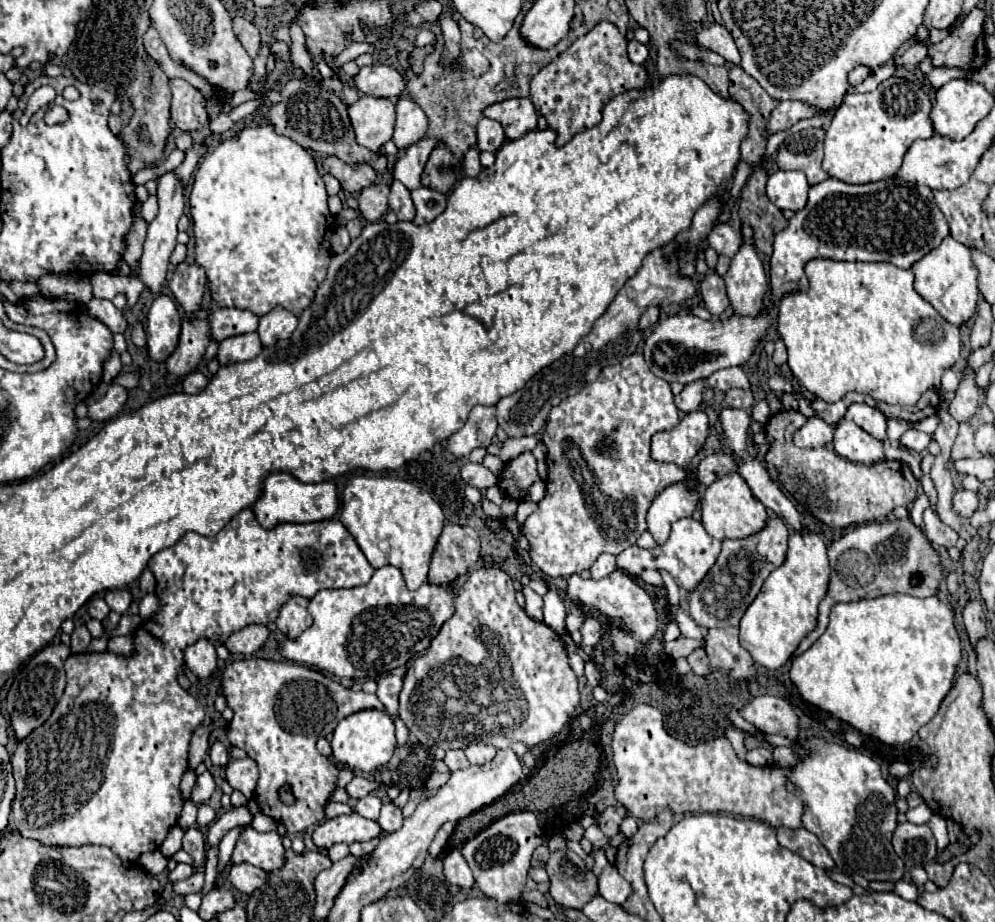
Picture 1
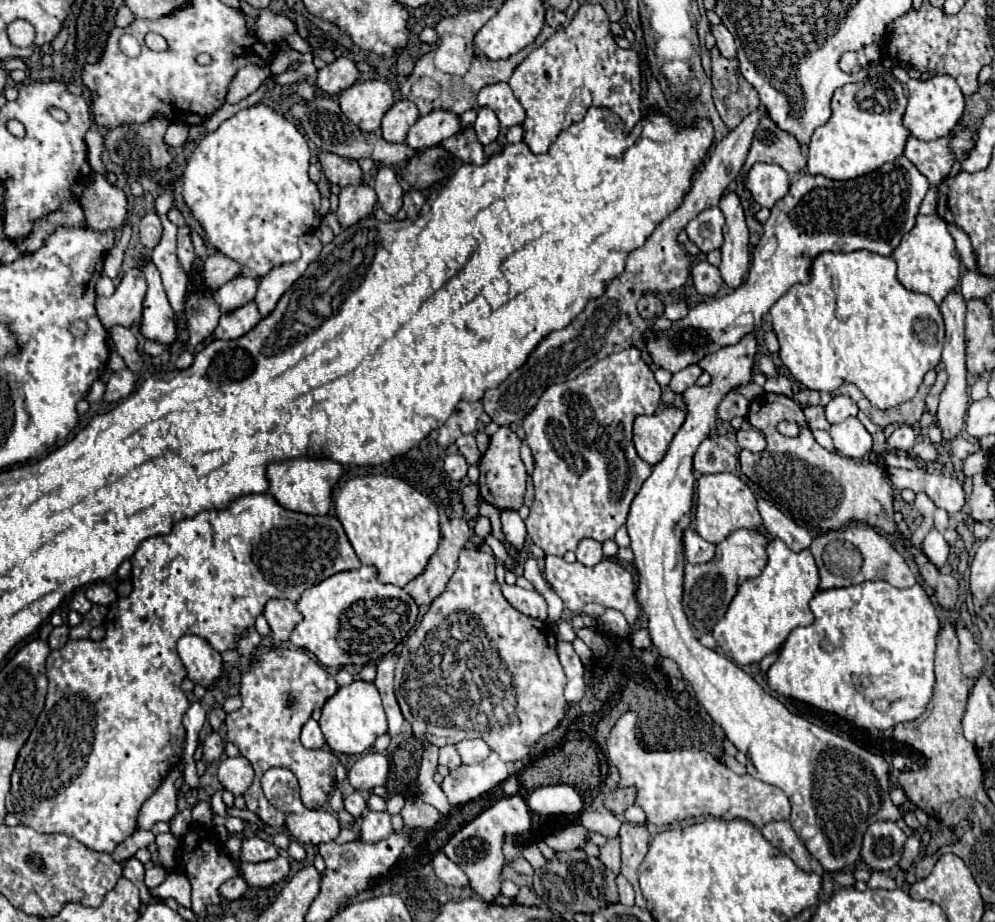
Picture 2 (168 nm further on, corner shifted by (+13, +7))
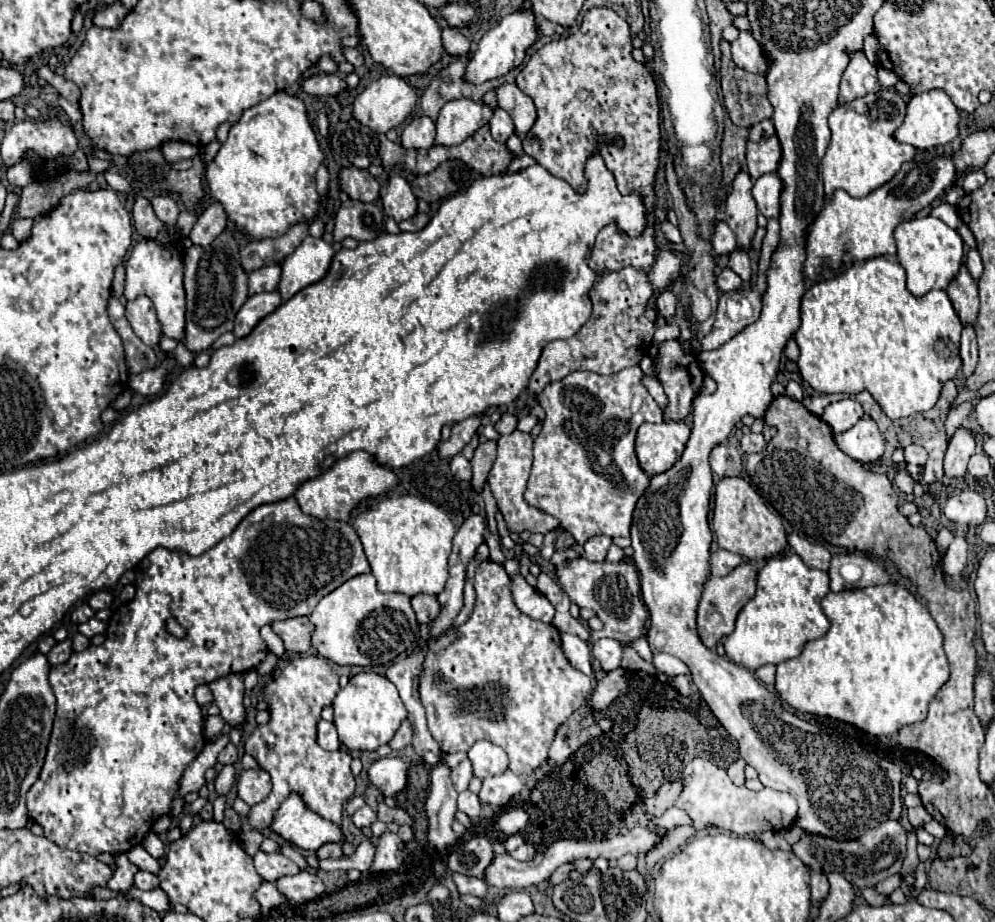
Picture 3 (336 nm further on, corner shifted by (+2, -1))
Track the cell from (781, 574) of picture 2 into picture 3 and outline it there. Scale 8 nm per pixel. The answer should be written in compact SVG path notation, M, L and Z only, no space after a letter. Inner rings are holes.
M796 552L774 556L756 574L756 594L740 610L736 628L722 638L728 660L756 672L764 664L780 664L800 656L806 642L824 636L830 628L820 602L830 592L826 572L810 568Z

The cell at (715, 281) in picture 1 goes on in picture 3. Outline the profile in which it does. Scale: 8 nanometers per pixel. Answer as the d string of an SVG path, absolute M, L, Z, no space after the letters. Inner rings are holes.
M724 268L724 270L720 272L716 284L718 284L718 288L720 288L722 292L732 292L732 290L738 290L738 288L740 288L742 278L740 278L736 272L732 272L730 268Z

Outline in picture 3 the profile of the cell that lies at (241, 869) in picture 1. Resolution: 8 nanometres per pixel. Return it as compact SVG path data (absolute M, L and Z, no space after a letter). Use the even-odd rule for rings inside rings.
M302 870L298 876L284 876L276 882L278 890L292 902L302 904L324 894L324 882L312 872Z

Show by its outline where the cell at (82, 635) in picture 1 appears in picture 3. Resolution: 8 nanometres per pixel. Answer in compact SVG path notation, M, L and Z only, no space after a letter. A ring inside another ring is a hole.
M64 640L64 642L58 642L58 644L46 654L46 658L48 658L50 666L58 666L58 664L64 664L64 662L70 658L70 654L72 654L72 642L70 642L70 640Z

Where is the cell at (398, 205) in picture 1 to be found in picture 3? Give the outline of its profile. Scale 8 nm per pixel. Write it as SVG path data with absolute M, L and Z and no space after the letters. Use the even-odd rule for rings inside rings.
M392 176L388 180L386 194L382 196L384 214L394 218L396 222L408 220L416 214L416 196L412 194L410 184L402 176Z

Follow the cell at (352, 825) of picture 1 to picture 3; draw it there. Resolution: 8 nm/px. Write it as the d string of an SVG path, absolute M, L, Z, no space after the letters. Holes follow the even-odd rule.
M290 796L282 802L282 806L274 812L274 820L270 824L284 840L292 842L300 850L316 852L326 842L342 842L342 828L330 824L316 812L310 812L300 796Z

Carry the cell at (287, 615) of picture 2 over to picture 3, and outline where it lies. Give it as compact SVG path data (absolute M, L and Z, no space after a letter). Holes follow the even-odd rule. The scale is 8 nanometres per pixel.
M298 616L298 618L274 622L272 630L282 638L286 652L302 654L310 648L310 636L314 632L314 624L308 620L308 616Z

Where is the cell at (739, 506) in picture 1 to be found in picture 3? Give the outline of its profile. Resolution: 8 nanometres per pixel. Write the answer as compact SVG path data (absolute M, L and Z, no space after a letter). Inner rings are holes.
M740 476L718 480L714 490L712 528L720 548L740 554L750 562L766 560L788 550L783 518L775 510L770 510L764 498Z

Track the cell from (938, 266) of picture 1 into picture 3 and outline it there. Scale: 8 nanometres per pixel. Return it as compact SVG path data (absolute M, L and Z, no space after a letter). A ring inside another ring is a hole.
M924 216L900 222L894 230L896 238L896 260L904 266L908 276L908 290L914 296L924 296L926 292L938 288L946 290L950 280L958 274L958 268L964 260L964 242L956 230L946 226L940 218Z

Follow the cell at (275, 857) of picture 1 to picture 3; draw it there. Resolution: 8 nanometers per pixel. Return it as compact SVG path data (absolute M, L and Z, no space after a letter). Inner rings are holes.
M258 852L254 856L254 866L256 866L258 874L262 876L262 880L266 880L266 882L276 882L282 876L294 876L300 872L300 868L282 854Z

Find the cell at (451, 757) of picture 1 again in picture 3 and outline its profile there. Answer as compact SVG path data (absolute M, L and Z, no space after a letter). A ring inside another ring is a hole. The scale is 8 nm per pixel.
M462 760L454 770L452 770L452 780L454 780L454 786L456 786L456 790L458 792L462 792L462 790L466 790L468 788L468 784L470 784L470 780L472 780L472 764L470 764L470 760Z

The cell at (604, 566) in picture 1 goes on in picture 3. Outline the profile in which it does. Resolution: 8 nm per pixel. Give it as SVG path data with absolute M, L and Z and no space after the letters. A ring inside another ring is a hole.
M592 536L584 542L584 558L592 560L592 562L604 562L608 546L612 544L612 540L608 536Z

